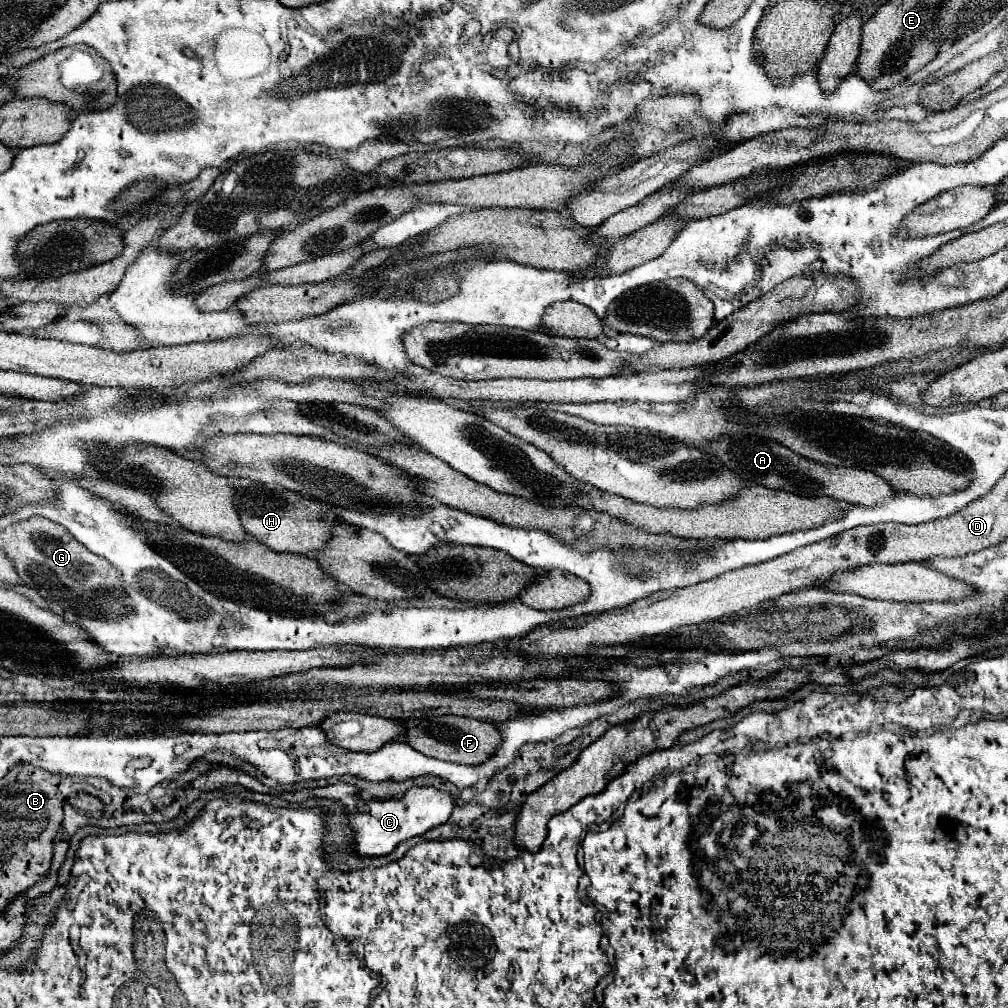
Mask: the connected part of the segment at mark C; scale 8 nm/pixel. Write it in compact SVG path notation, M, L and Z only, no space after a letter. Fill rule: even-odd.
M334 784L326 788L314 788L314 790L300 790L300 792L284 792L284 800L292 804L300 804L308 798L330 798L334 802L340 802L348 816L352 816L352 830L354 830L354 844L352 852L360 858L374 858L374 856L386 856L390 854L402 840L408 840L412 836L422 836L424 832L444 824L452 814L452 796L448 792L436 790L436 788L410 788L404 798L390 798L390 800L372 800L366 804L360 804L356 796L356 788L350 784Z

